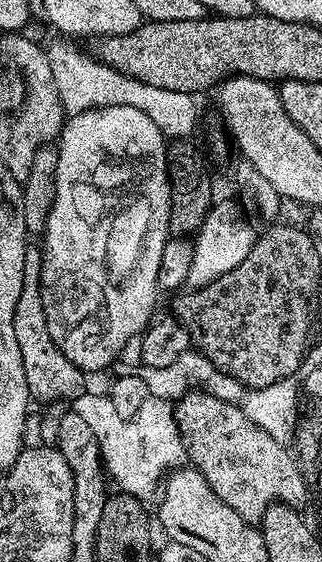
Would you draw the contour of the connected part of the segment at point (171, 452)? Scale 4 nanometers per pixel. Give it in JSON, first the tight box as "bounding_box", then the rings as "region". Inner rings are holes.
{"bounding_box":[71,392,186,502],"region":[[[84,392],[73,399],[71,411],[80,415],[88,423],[89,430],[93,431],[94,437],[98,440],[100,456],[108,477],[110,479],[112,477],[120,487],[118,489],[128,496],[137,497],[144,502],[150,502],[151,499],[154,501],[158,497],[163,477],[180,467],[186,459],[186,448],[180,438],[177,412],[168,400],[148,395],[144,405],[132,419],[123,419],[114,409],[110,395]]]}

